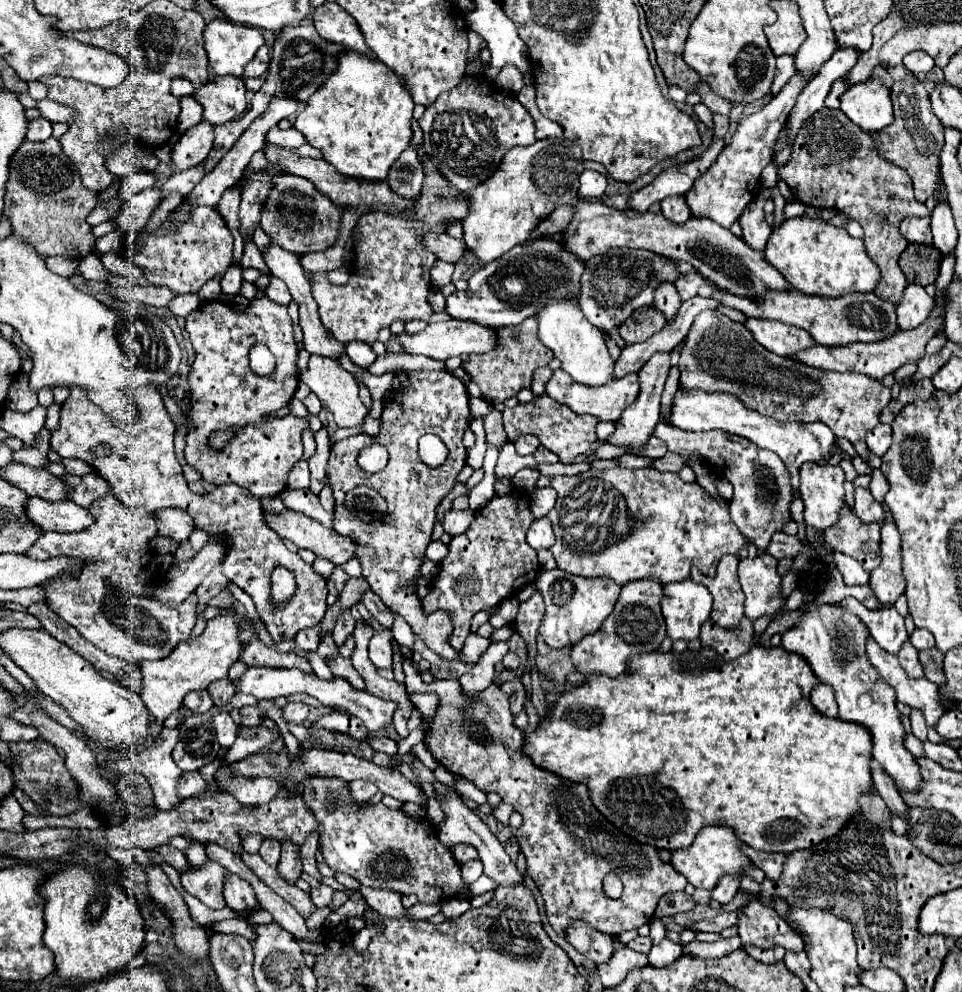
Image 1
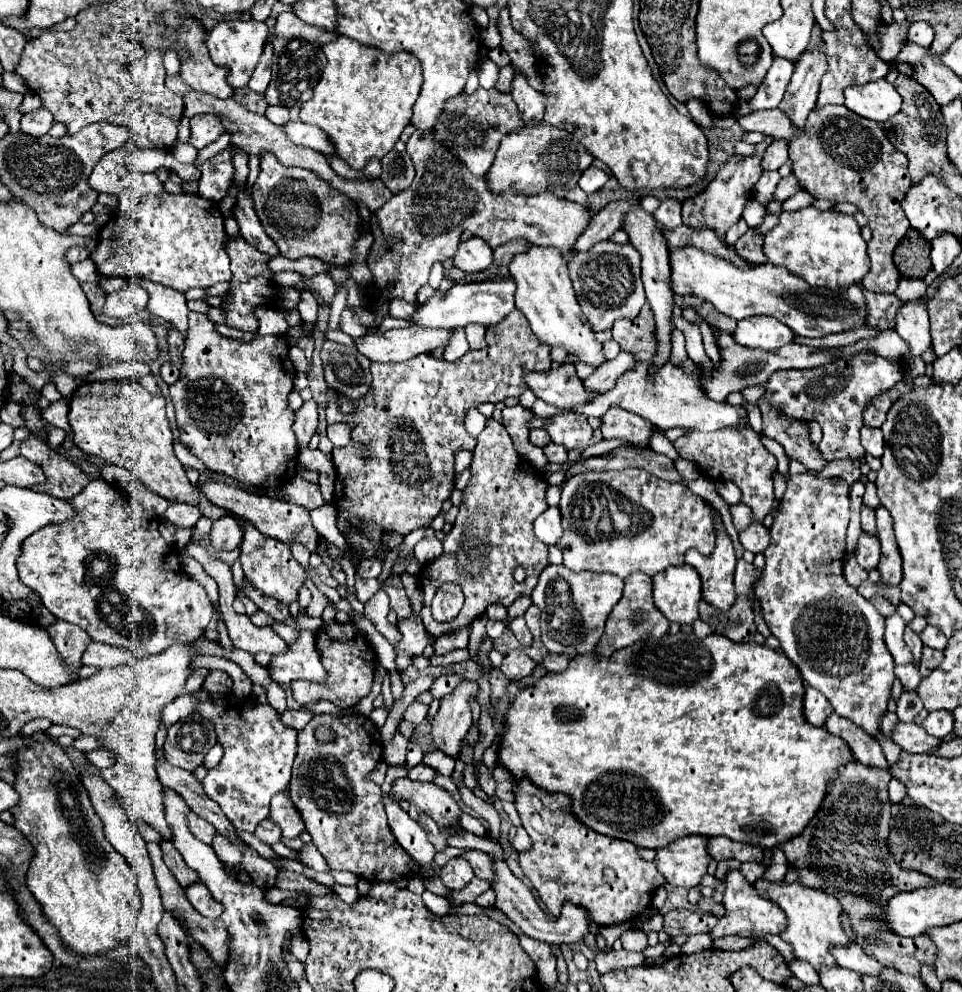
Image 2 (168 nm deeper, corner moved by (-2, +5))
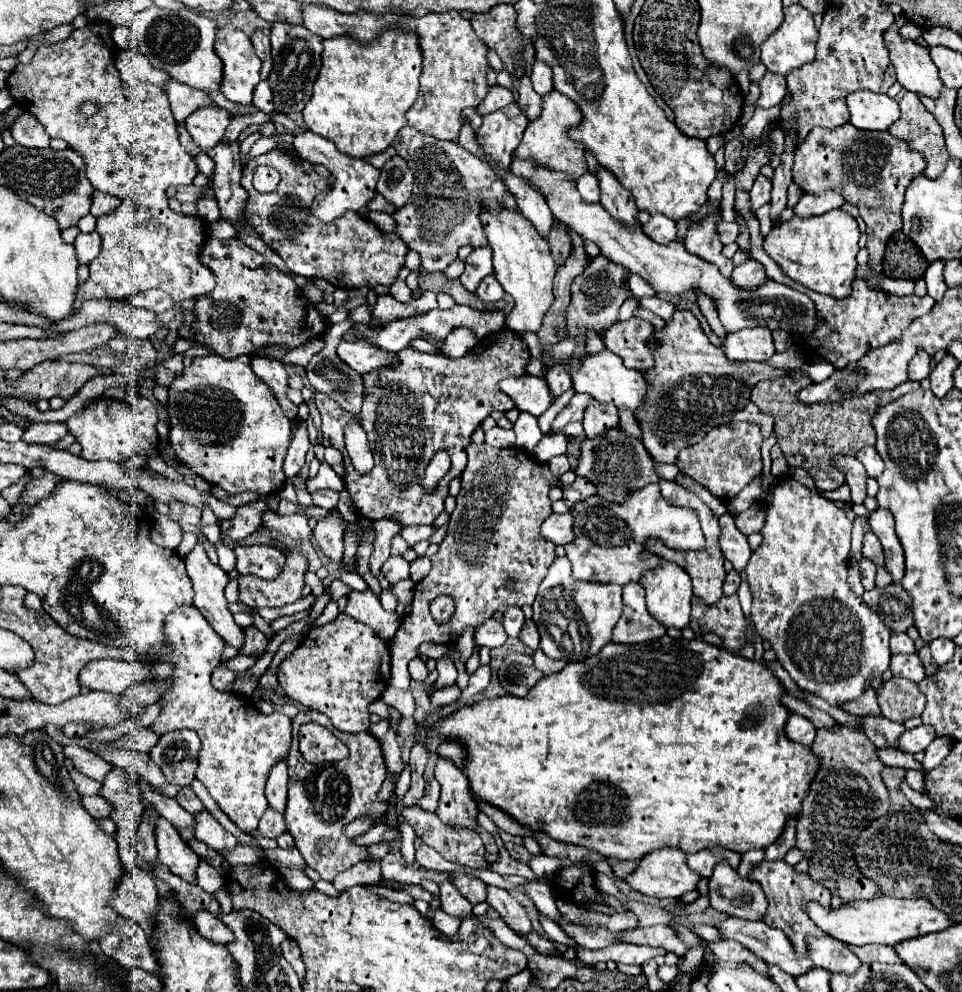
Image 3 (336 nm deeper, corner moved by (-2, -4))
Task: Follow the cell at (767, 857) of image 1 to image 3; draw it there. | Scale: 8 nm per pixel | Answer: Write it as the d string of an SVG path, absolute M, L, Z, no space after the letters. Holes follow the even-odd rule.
M712 848L712 850L688 854L688 856L686 856L686 866L688 866L690 870L694 870L696 874L700 874L702 878L710 878L710 876L712 876L712 868L714 868L720 860L726 860L732 868L738 868L742 856L740 856L738 852L728 852L728 850L724 850L724 848Z

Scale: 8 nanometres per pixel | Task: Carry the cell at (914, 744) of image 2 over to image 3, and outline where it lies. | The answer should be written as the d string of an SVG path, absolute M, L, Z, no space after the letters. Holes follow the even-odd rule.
M862 716L860 720L864 734L876 744L876 748L894 748L898 736L904 732L904 726L898 722L892 722L884 716Z

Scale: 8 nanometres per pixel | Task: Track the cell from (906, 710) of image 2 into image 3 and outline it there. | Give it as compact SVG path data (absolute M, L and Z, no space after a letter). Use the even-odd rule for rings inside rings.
M892 676L890 680L884 680L876 694L882 716L900 724L908 718L920 716L926 704L926 696L920 692L918 684L906 678Z

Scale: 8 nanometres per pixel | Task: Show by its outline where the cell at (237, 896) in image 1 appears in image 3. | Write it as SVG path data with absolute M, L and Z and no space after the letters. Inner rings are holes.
M210 812L194 814L194 838L206 842L212 850L234 848L238 840L222 828L222 824Z

